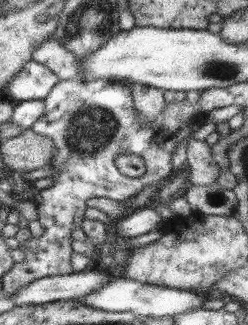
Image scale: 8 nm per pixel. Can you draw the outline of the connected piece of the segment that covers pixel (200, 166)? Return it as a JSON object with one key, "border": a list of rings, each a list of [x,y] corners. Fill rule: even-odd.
{"border":[[[189,137],[185,150],[185,162],[189,168],[187,177],[191,185],[205,186],[215,183],[221,170],[213,160],[207,143]]]}

